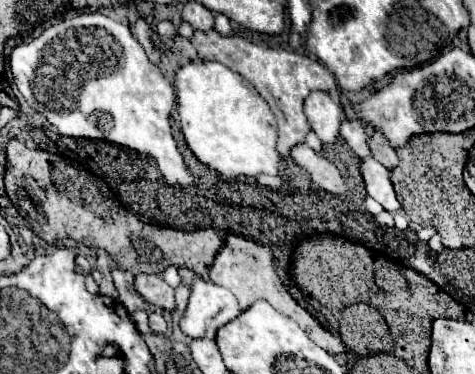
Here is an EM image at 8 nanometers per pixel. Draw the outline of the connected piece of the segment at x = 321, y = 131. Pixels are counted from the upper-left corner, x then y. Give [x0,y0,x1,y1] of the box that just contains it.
[305,91,341,143]

